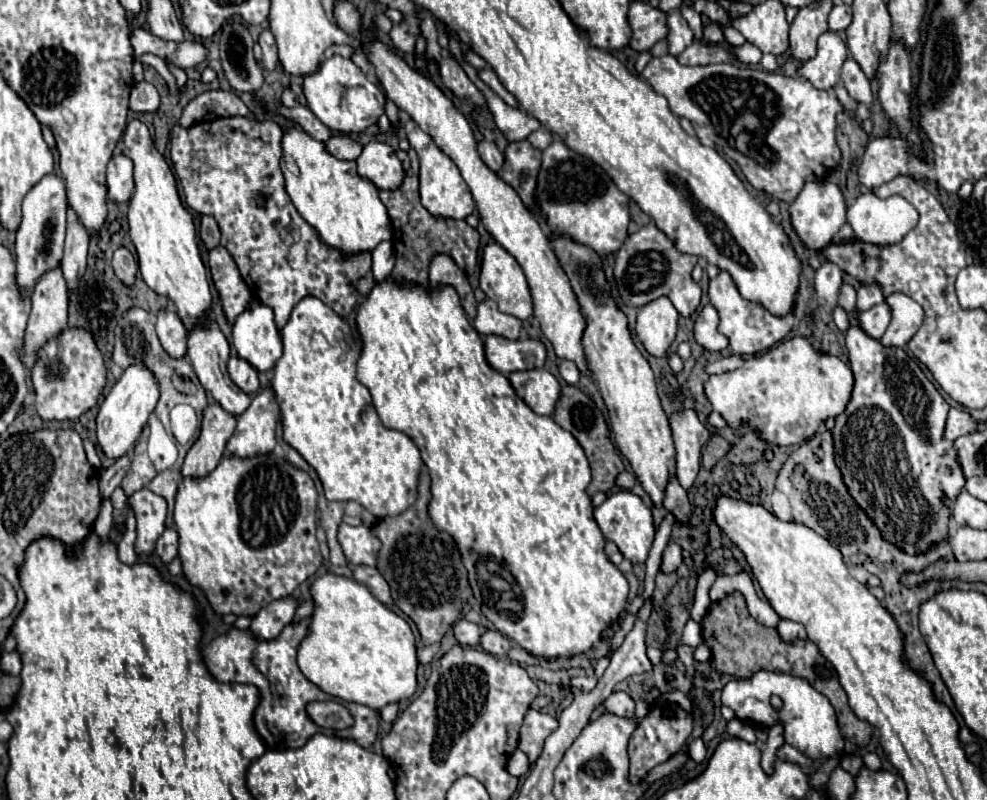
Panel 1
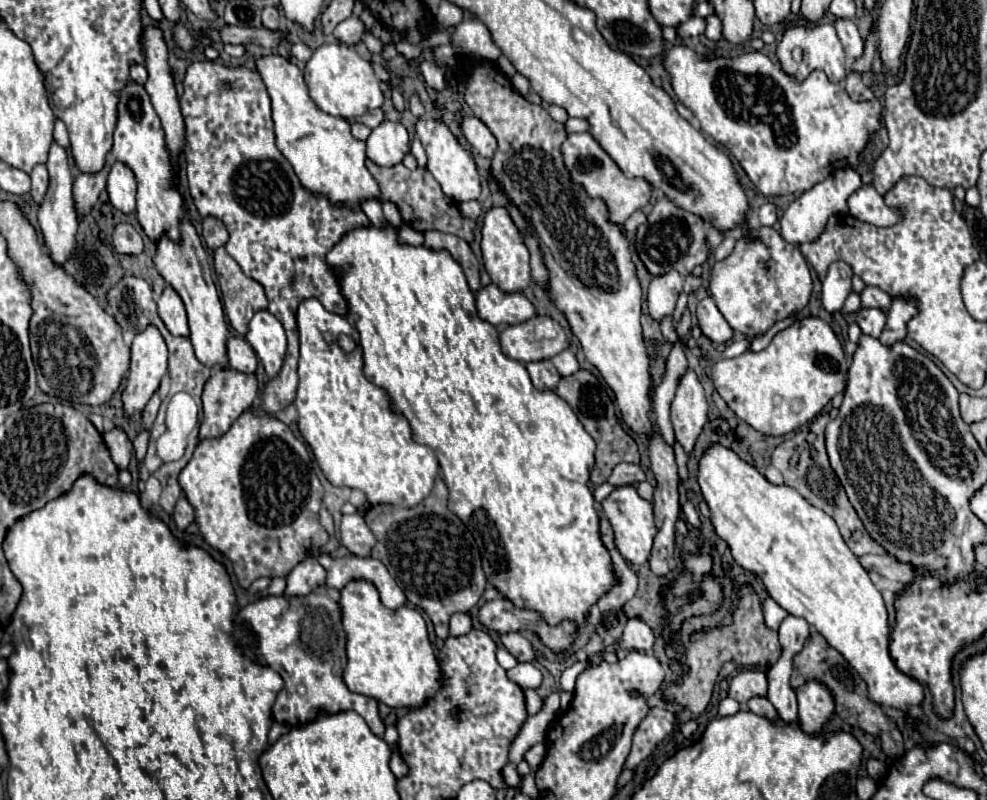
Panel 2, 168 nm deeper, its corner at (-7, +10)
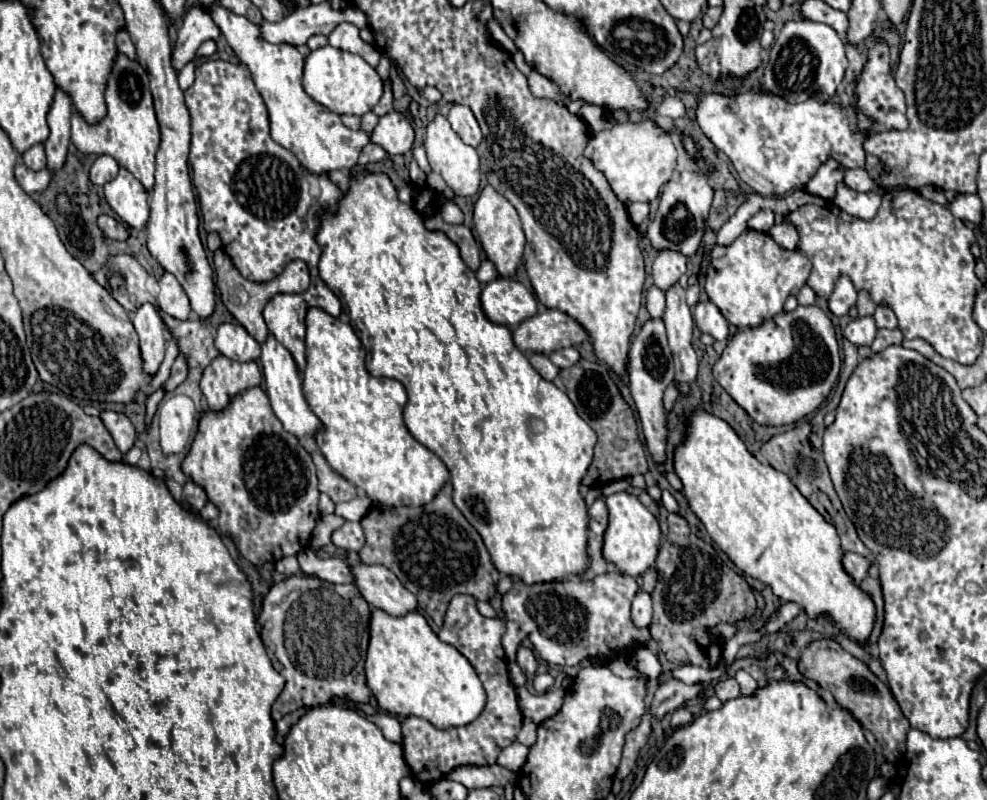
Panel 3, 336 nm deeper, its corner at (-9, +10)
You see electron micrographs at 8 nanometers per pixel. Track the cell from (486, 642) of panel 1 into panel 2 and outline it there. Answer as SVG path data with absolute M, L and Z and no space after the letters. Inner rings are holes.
M510 632L502 636L504 648L518 660L518 662L534 662L536 654L532 650L532 644L520 634L520 632Z

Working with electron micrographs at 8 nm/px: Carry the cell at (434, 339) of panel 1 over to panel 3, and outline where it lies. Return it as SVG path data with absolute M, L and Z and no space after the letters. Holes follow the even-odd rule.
M360 174L352 178L350 192L342 196L340 208L336 214L322 214L320 216L320 232L316 236L322 256L320 256L320 278L328 284L328 288L338 294L344 312L350 318L350 324L366 348L366 370L372 376L380 378L394 378L402 382L408 394L408 404L404 408L404 422L410 434L432 450L450 470L454 494L452 500L462 516L478 530L482 536L492 564L500 574L520 578L524 584L544 584L544 582L564 582L570 576L582 576L590 566L588 554L588 506L580 494L580 482L592 464L594 446L596 446L596 432L578 416L574 404L560 392L552 382L544 380L526 360L526 356L514 346L512 332L506 326L492 324L480 306L480 282L476 274L462 262L456 244L452 244L442 232L430 232L424 228L422 216L412 208L412 204L402 204L396 198L396 190L388 176L384 174Z

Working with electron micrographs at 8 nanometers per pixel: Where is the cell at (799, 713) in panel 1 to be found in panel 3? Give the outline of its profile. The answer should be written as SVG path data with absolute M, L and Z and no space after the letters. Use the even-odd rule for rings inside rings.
M726 678L724 682L720 682L716 686L716 696L722 700L722 702L728 702L728 700L734 700L740 696L740 686L734 678Z

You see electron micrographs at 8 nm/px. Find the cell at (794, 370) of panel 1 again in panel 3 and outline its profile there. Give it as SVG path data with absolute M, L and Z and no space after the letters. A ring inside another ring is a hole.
M818 306L776 314L760 328L738 330L712 368L718 384L762 426L786 426L818 410L840 374L836 330Z

